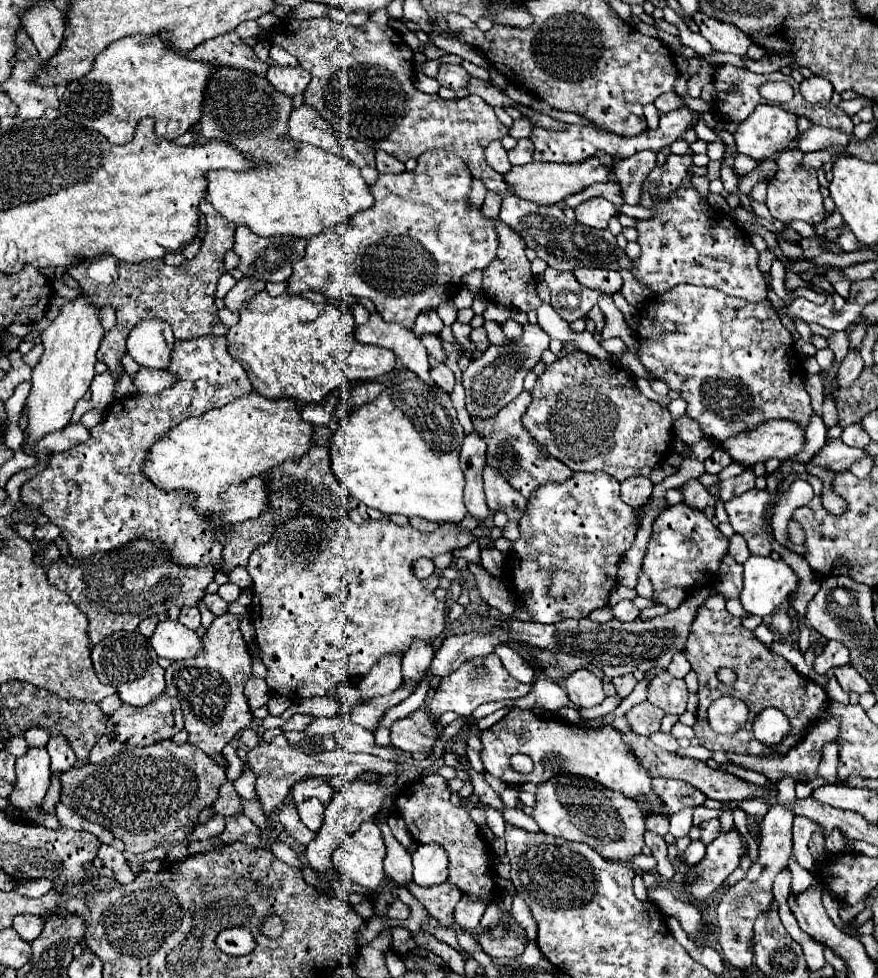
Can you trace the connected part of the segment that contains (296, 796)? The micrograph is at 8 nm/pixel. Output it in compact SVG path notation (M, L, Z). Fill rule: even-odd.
M310 777L310 779L304 779L304 781L298 781L294 787L292 787L292 799L296 803L302 803L310 797L316 797L320 799L324 805L330 801L332 797L332 787L328 785L326 779L318 779L318 777Z

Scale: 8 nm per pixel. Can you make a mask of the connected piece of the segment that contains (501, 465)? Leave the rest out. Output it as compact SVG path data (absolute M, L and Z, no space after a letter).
M522 391L520 397L516 397L512 403L508 403L504 409L500 409L500 413L496 417L492 417L492 421L476 421L476 427L484 433L484 439L488 441L488 465L500 469L500 473L504 473L504 477L508 477L508 483L520 491L526 499L544 483L548 481L566 481L572 471L556 461L554 457L550 457L546 453L546 449L540 449L540 445L536 445L536 441L532 441L532 437L528 437L526 429L520 425L520 417L526 411L526 403L532 401L532 395L528 391Z

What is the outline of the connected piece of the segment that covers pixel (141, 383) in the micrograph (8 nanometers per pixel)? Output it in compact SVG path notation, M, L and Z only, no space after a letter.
M140 367L138 375L134 377L134 385L136 385L138 393L160 393L162 389L168 389L176 381L178 381L178 377L168 371L144 369L144 367Z

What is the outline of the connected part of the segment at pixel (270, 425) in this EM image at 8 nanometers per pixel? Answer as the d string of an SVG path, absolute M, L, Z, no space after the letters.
M250 393L220 409L210 409L200 417L188 417L170 429L170 433L160 437L150 447L142 473L162 491L194 493L196 499L192 507L210 523L242 523L256 519L264 511L264 505L268 505L268 489L262 477L264 471L272 465L278 465L280 461L286 461L288 457L300 457L308 453L312 447L312 431L312 425L300 417L298 407L290 405L290 399L266 399L260 393Z

